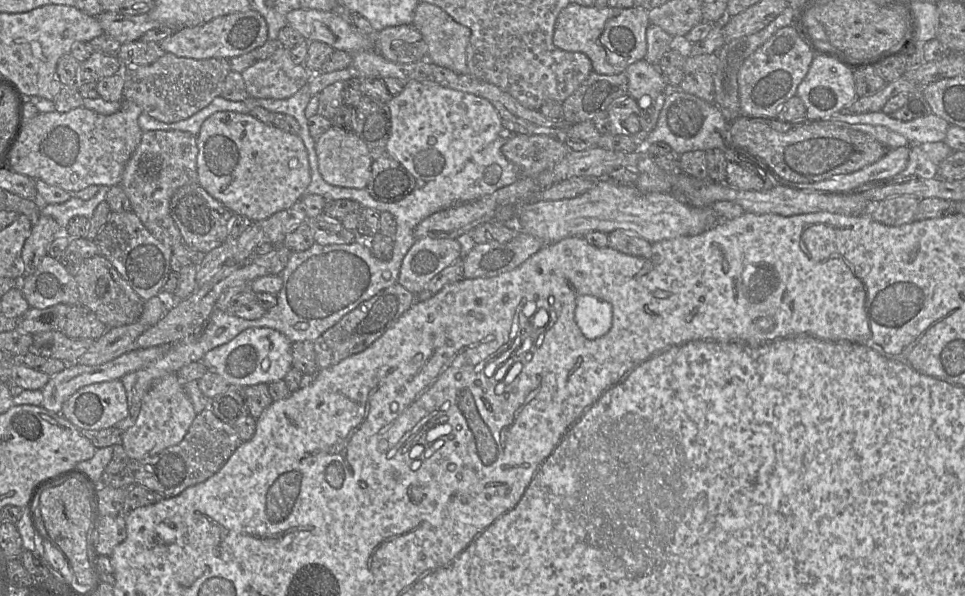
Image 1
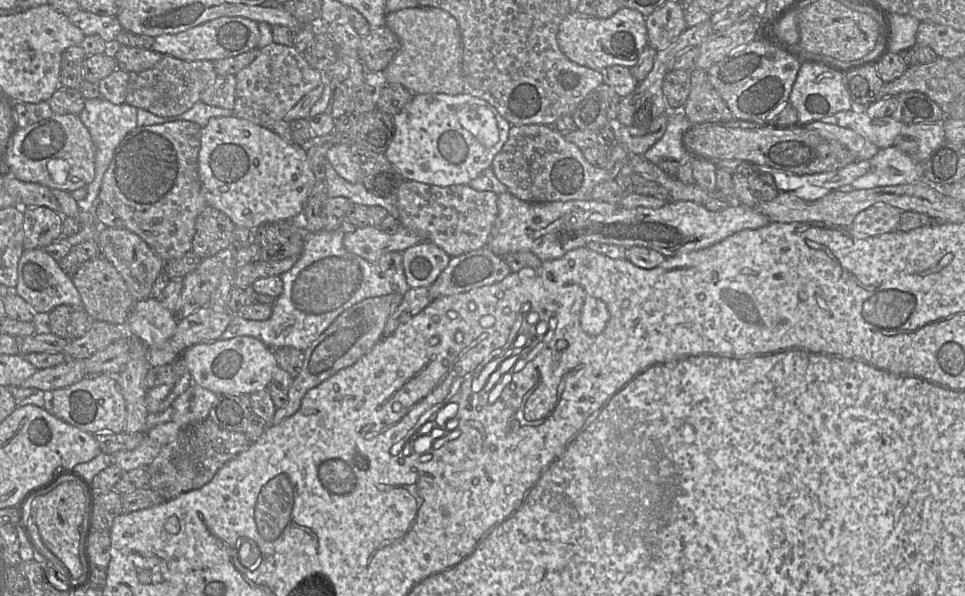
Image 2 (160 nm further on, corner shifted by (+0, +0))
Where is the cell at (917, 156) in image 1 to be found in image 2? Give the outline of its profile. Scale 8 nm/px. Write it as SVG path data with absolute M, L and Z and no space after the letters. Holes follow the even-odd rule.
M899 148L880 149L870 159L870 170L852 182L855 189L923 182L923 163L913 160Z

